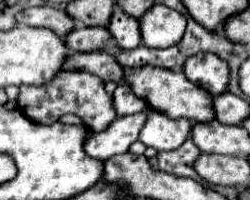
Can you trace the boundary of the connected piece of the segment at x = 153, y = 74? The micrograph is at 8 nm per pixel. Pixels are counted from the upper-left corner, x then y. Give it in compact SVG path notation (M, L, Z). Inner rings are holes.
M142 66L142 68L130 68L128 74L124 74L124 84L132 88L132 92L148 102L152 110L158 110L170 118L186 118L192 122L202 122L202 120L214 120L214 110L210 108L212 96L204 90L198 88L196 84L190 84L182 72L170 72L154 66Z

